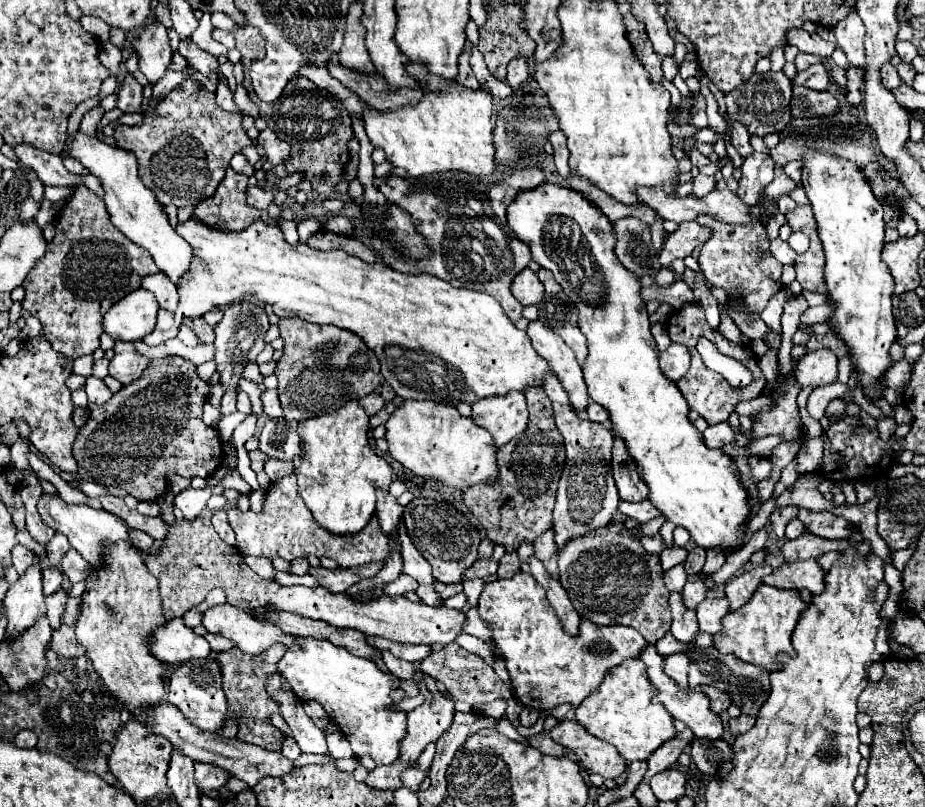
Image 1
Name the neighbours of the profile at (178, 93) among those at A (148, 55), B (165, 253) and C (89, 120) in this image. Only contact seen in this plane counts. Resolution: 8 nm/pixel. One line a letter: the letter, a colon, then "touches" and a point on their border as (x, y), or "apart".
A: apart
B: touches (138, 174)
C: apart

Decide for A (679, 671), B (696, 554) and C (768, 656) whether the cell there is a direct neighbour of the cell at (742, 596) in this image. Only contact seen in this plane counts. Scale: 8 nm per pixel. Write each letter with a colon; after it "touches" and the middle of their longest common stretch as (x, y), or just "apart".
A: apart
B: apart
C: touches (748, 601)

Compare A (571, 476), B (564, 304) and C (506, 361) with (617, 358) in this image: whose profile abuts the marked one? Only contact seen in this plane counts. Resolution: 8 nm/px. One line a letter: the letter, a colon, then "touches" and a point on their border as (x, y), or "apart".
A: touches (610, 430)
B: touches (578, 323)
C: apart

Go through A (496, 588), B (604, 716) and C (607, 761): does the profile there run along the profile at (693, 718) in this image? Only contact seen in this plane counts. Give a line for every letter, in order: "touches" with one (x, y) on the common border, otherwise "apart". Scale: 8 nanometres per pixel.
A: touches (641, 650)
B: touches (654, 690)
C: apart

